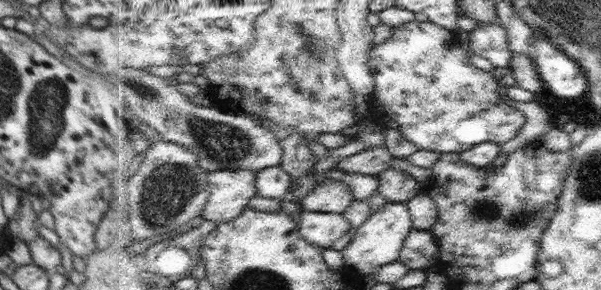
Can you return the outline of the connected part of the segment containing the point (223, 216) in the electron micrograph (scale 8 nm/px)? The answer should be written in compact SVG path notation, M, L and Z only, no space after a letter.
M256 170L214 171L209 173L209 179L210 198L203 216L216 224L238 218L259 193Z

